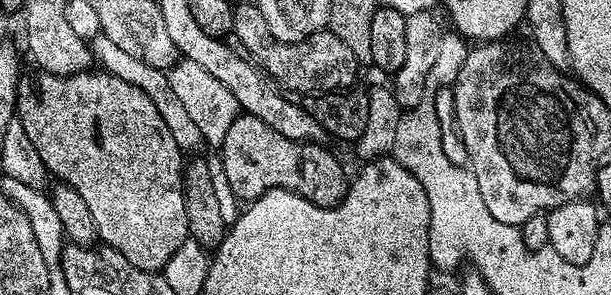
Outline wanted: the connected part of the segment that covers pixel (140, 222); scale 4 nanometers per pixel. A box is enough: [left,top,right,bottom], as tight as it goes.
[16,69,188,272]

